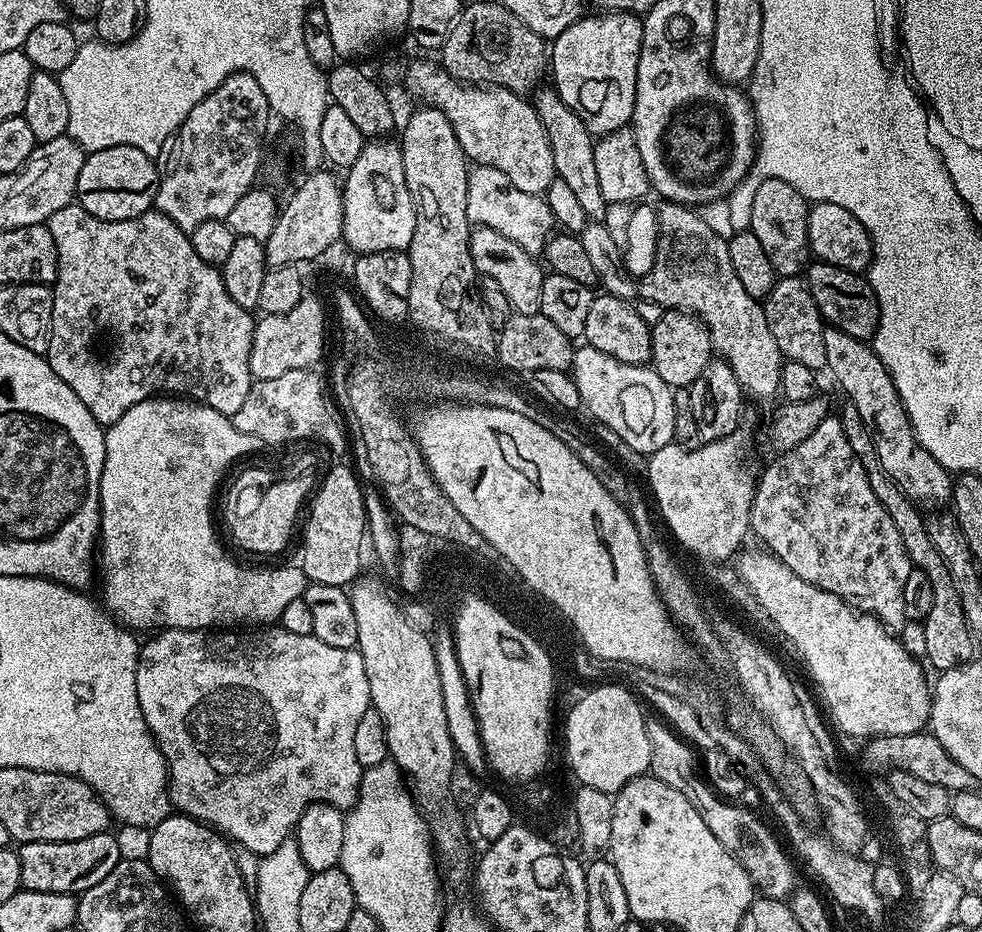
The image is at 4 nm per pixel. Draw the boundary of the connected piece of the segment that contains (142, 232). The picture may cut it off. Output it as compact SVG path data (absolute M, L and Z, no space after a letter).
M70 203L62 206L55 214L50 214L47 222L50 234L54 238L56 257L58 258L58 270L56 271L56 283L52 288L54 298L54 314L52 315L52 329L48 335L48 351L46 359L48 365L78 394L82 406L94 414L94 418L101 424L107 426L118 422L130 406L134 406L143 400L151 400L161 394L171 394L177 398L187 398L196 401L197 404L205 404L214 410L218 410L227 416L233 416L246 402L246 394L250 394L254 379L250 370L251 344L254 342L254 334L257 321L249 309L238 306L234 298L226 292L223 271L215 264L204 264L198 254L194 254L191 235L183 232L166 214L149 210L143 212L133 220L103 220L94 218L83 208L81 204Z

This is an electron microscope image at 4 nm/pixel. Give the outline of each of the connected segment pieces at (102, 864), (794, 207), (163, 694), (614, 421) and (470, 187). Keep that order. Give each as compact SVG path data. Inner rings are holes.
M105 830L98 834L90 834L90 838L78 838L74 842L30 842L21 843L18 848L22 864L22 885L30 892L67 892L79 894L90 886L98 886L121 859L119 842L111 831Z
M765 178L751 189L750 231L758 238L758 246L766 254L770 266L777 277L800 276L810 260L808 247L808 209L809 201L804 199L790 182L778 178Z
M260 626L255 630L182 630L181 628L166 628L157 631L148 641L140 644L140 655L136 657L136 685L138 686L138 706L142 710L142 718L146 718L148 731L152 733L155 747L159 748L160 755L168 763L168 793L172 799L173 805L183 815L192 816L216 829L223 834L229 841L246 846L246 850L252 852L253 857L263 858L274 854L282 842L293 835L296 819L312 804L332 804L335 808L341 810L351 810L356 805L356 800L360 796L360 778L362 769L358 762L358 757L354 755L354 734L358 727L358 721L361 720L362 714L370 710L372 699L370 698L370 682L366 682L366 666L362 662L362 654L359 648L339 648L338 646L326 646L317 636L306 634L290 634L286 629L279 626Z
M580 346L572 353L570 374L578 386L583 411L605 424L626 447L651 454L673 443L674 392L651 366L618 362L602 350Z
M475 165L469 171L466 186L466 214L473 225L490 230L498 230L498 234L510 238L510 242L518 242L522 250L539 257L545 244L554 232L554 221L550 214L550 206L544 196L526 194L526 190L518 190L502 170L494 170L490 166Z

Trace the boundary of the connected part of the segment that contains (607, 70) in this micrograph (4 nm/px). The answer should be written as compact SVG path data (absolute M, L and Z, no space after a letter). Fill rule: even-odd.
M634 12L585 14L550 44L550 76L556 93L582 118L593 137L629 127L634 114L643 19Z

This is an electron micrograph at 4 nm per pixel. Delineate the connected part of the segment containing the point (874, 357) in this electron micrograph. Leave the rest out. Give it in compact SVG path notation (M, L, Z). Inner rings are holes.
M831 326L825 327L826 369L836 379L836 384L845 392L847 403L858 410L858 418L870 430L870 438L874 438L874 450L878 450L878 462L882 462L882 470L886 470L893 482L907 494L909 501L921 504L924 508L940 508L952 498L953 473L947 472L918 442L914 430L910 426L910 418L902 406L902 398L898 398L898 390L878 354L871 343L850 338L842 330Z

